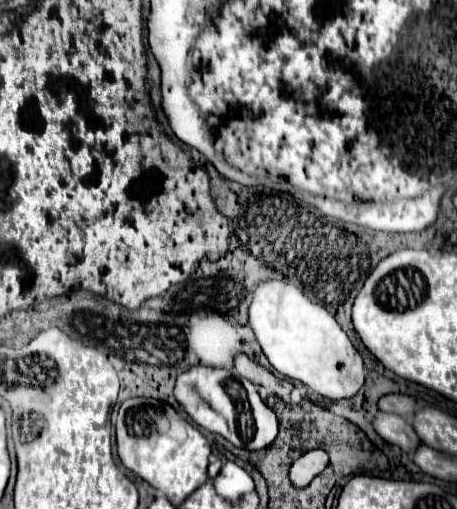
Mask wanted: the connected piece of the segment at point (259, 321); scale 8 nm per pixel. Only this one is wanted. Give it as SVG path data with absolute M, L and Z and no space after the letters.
M271 280L259 284L249 306L249 324L271 366L283 376L303 382L319 396L327 400L353 398L365 384L363 358L343 328L325 306L311 302L305 292L291 282Z

